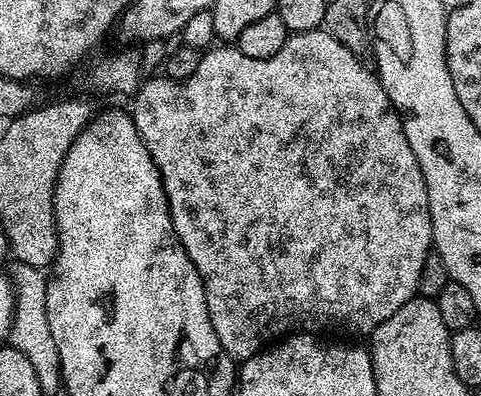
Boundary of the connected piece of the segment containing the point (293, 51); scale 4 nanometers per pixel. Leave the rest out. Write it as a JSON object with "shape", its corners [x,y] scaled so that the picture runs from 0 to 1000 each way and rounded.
{"shape":[[[676,71],[651,73],[597,91],[590,119],[582,119],[582,129],[574,129],[574,139],[565,139],[565,149],[524,149],[518,139],[501,134],[493,119],[439,119],[420,134],[416,169],[407,169],[407,179],[399,179],[399,189],[391,189],[387,205],[360,205],[356,194],[343,189],[320,189],[328,194],[316,197],[314,205],[312,197],[297,202],[287,220],[287,232],[274,247],[279,268],[268,268],[266,283],[279,298],[283,331],[291,331],[291,351],[299,351],[299,371],[308,371],[308,391],[316,391],[316,402],[328,424],[366,593],[374,604],[391,654],[399,654],[407,684],[416,684],[416,705],[424,715],[424,735],[432,755],[432,795],[441,806],[449,856],[457,856],[457,876],[466,876],[470,894],[484,902],[489,914],[507,914],[524,894],[543,891],[547,879],[559,874],[572,856],[586,856],[597,846],[615,841],[649,841],[655,846],[721,841],[728,848],[721,854],[728,856],[742,854],[736,851],[742,841],[767,846],[775,841],[782,826],[790,826],[790,816],[798,816],[798,806],[823,795],[823,785],[832,785],[832,775],[840,775],[840,765],[854,760],[869,740],[873,684],[881,684],[881,654],[898,636],[902,614],[890,482],[881,462],[881,442],[873,432],[873,412],[865,402],[865,391],[857,391],[857,371],[848,371],[848,341],[840,341],[836,293],[819,278],[819,263],[807,250],[807,240],[786,199],[784,182],[771,167],[767,174],[753,152],[755,146],[746,136],[734,134],[723,119],[715,119],[715,109],[707,109],[707,98],[699,98],[690,86],[678,81]]]}

